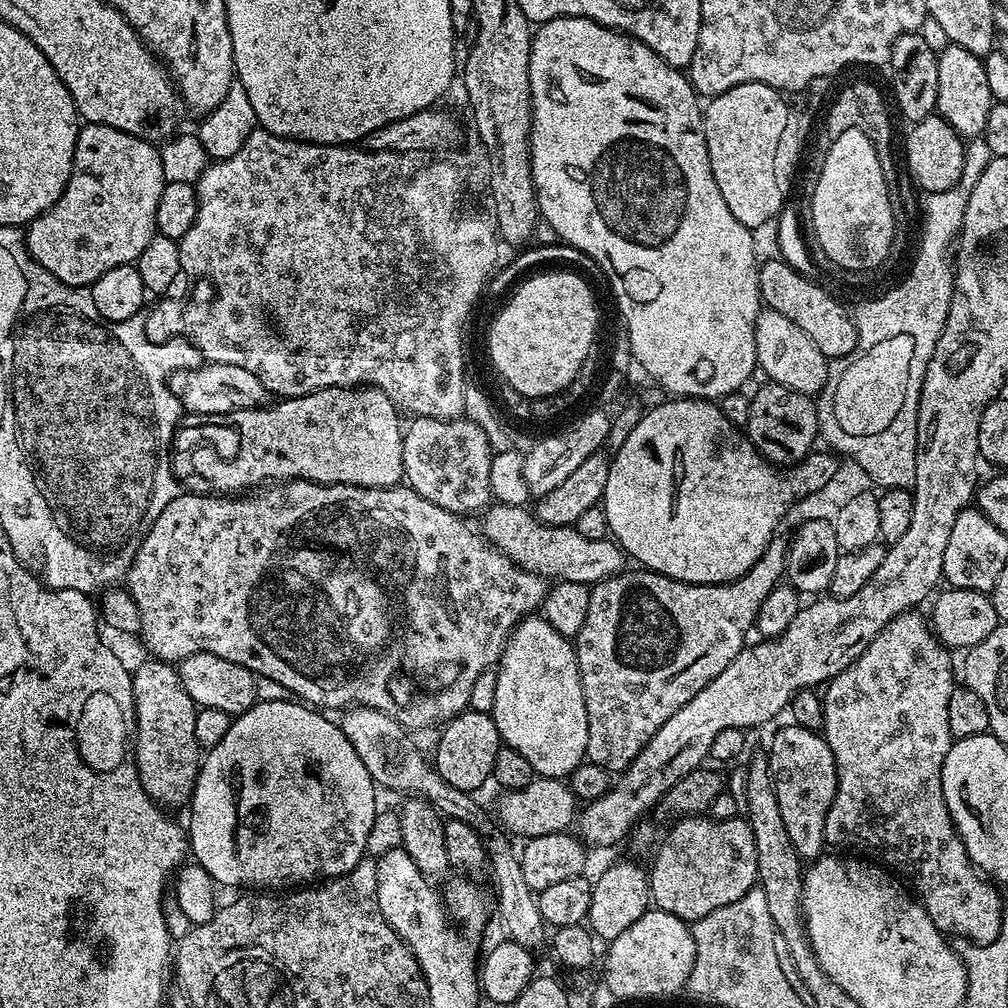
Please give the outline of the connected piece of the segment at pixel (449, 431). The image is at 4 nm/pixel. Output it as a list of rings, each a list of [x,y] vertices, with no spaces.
[[[417,416],[409,421],[404,428],[402,442],[402,466],[407,487],[422,494],[426,502],[434,502],[434,506],[442,506],[442,510],[455,512],[461,518],[467,517],[467,512],[483,513],[494,500],[490,490],[490,462],[494,453],[482,426],[478,426],[473,420],[467,418],[443,420]]]

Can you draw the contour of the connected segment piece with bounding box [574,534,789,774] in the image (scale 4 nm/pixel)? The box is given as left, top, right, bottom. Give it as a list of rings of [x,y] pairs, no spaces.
[[[783,534],[773,536],[762,550],[762,558],[749,572],[729,584],[687,584],[657,572],[625,570],[616,576],[591,585],[590,607],[586,622],[574,638],[576,661],[586,702],[586,760],[602,766],[606,771],[619,774],[634,762],[634,758],[654,738],[656,731],[698,690],[702,690],[746,646],[748,631],[753,631],[756,615],[770,590],[785,579],[788,570],[788,541]]]

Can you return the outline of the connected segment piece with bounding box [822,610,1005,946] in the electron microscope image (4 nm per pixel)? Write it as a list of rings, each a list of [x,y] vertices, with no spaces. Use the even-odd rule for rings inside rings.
[[[919,611],[903,612],[898,618],[894,618],[888,623],[883,630],[862,650],[862,654],[846,670],[839,672],[835,678],[829,680],[822,692],[824,723],[822,735],[824,740],[829,744],[830,750],[834,754],[834,762],[837,768],[837,792],[834,794],[833,804],[826,814],[824,838],[829,845],[841,844],[844,848],[853,848],[853,853],[859,854],[864,858],[871,858],[879,862],[885,869],[893,873],[901,872],[906,879],[912,883],[911,891],[915,893],[921,904],[924,905],[926,914],[938,926],[938,930],[952,936],[965,936],[966,939],[972,940],[973,945],[986,945],[996,939],[1001,926],[1003,926],[1003,906],[1005,901],[1000,898],[1001,889],[989,877],[977,868],[976,863],[968,857],[966,846],[954,826],[952,816],[948,813],[946,798],[942,794],[942,762],[946,762],[946,754],[952,749],[954,743],[950,734],[949,707],[950,694],[953,688],[957,687],[958,676],[952,673],[952,656],[953,653],[945,648],[944,644],[936,633],[933,632],[931,623],[919,616]]]

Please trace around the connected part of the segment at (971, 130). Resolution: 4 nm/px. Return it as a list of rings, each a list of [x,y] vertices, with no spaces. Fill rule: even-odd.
[[[948,43],[938,53],[936,112],[961,138],[971,138],[983,133],[986,126],[986,114],[990,114],[993,103],[990,85],[986,83],[983,59],[970,54],[970,50],[962,50],[962,46]]]

